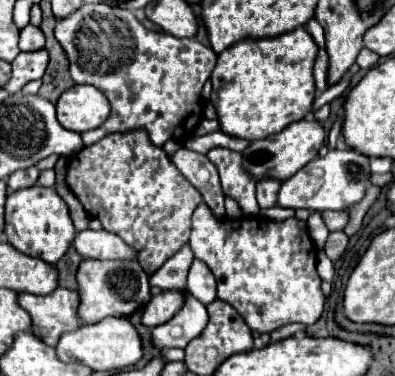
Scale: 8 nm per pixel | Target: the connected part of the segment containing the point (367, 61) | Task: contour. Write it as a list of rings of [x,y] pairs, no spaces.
[[[362,49],[360,51],[360,55],[358,55],[358,59],[356,59],[356,63],[362,67],[362,69],[372,69],[376,63],[378,63],[378,55],[374,55],[374,51],[370,51],[370,49]]]

